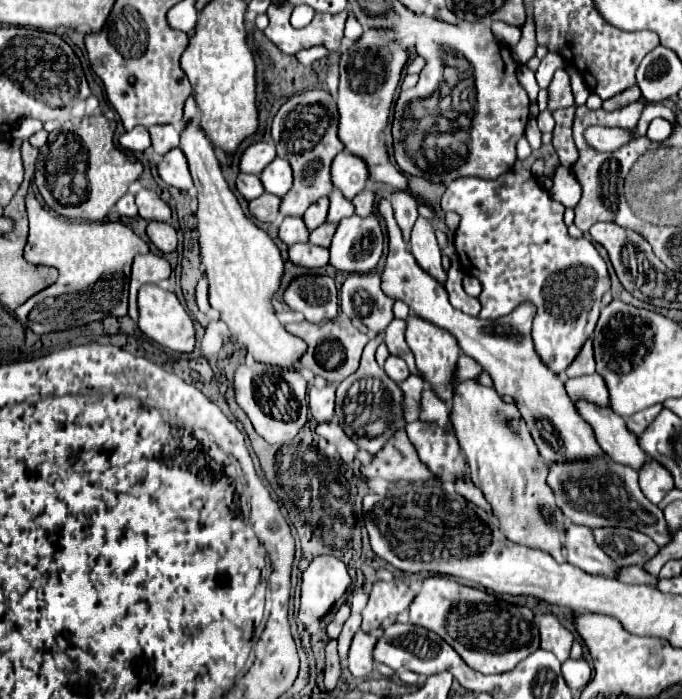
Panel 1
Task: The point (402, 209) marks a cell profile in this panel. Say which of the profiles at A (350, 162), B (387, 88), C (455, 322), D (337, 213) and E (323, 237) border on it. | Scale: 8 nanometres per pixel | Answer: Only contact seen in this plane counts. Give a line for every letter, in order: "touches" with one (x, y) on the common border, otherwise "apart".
A: apart
B: touches (400, 190)
C: touches (395, 220)
D: apart
E: apart

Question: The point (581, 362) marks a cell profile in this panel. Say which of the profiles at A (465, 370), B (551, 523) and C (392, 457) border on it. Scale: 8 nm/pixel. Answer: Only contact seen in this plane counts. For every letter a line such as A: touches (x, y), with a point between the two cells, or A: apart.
A: apart
B: apart
C: apart

